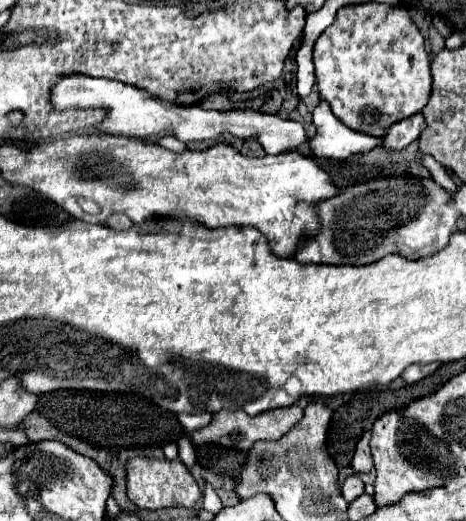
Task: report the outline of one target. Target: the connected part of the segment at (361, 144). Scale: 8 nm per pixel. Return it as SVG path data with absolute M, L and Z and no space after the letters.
M321 102L319 108L321 108L321 122L317 122L315 136L309 138L313 156L347 160L353 154L365 154L383 144L383 138L353 132L351 128L347 128L339 118L335 118L327 102Z

